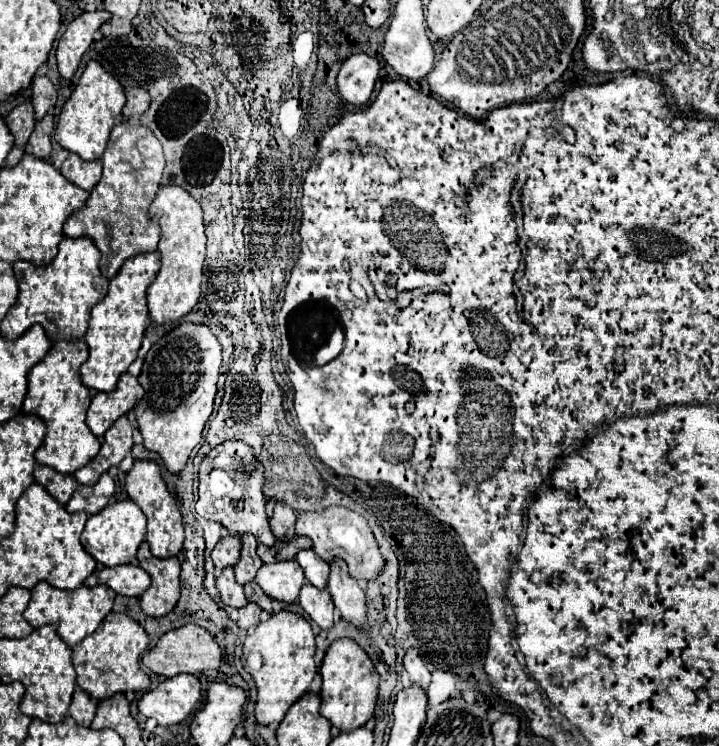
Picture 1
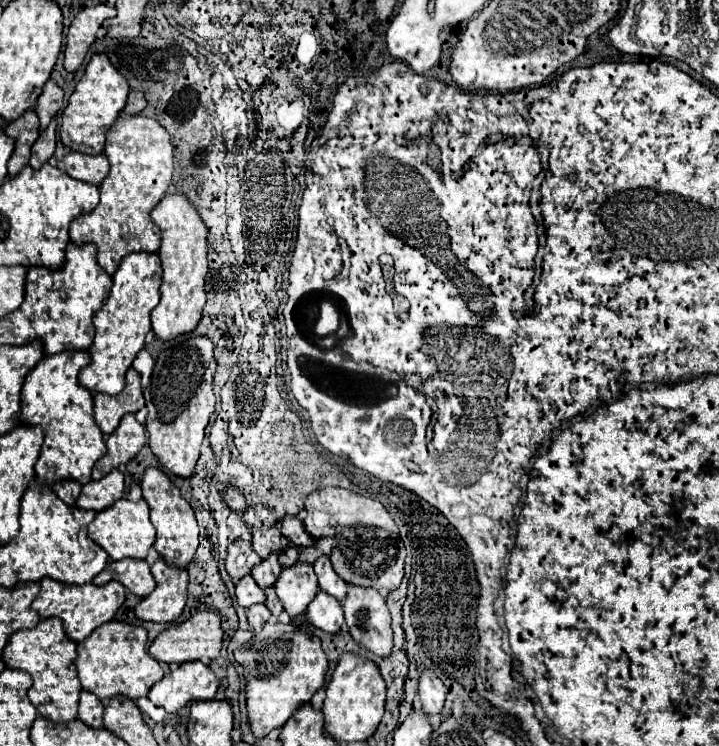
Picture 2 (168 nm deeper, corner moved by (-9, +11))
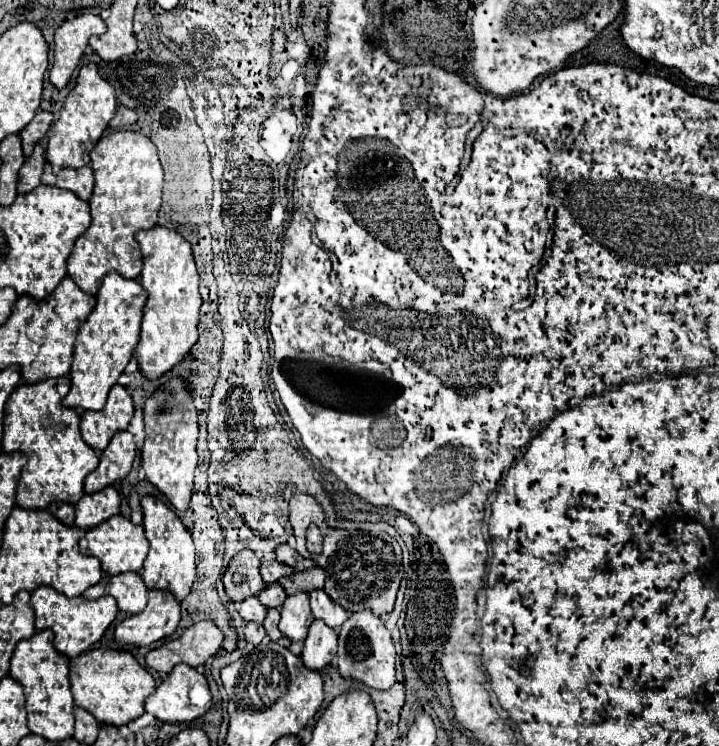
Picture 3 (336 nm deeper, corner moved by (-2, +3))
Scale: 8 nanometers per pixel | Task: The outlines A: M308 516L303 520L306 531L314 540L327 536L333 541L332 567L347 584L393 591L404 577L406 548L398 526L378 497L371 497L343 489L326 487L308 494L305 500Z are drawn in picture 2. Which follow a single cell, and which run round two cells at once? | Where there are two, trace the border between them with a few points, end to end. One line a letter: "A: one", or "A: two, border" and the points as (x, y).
A: one

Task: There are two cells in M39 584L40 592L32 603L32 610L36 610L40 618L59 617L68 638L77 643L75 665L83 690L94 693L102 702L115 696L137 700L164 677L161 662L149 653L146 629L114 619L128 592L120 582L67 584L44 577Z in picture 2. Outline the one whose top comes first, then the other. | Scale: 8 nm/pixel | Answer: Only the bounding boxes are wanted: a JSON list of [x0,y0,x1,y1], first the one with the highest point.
[[32,577,128,643],[75,619,164,702]]

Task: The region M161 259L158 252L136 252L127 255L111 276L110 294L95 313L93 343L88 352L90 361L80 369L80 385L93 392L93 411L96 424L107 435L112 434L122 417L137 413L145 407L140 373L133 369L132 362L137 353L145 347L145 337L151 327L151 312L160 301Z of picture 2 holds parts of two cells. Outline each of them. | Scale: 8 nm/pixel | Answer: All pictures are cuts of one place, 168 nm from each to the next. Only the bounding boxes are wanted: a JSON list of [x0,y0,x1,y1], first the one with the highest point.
[[80,252,161,395],[93,368,145,435]]

